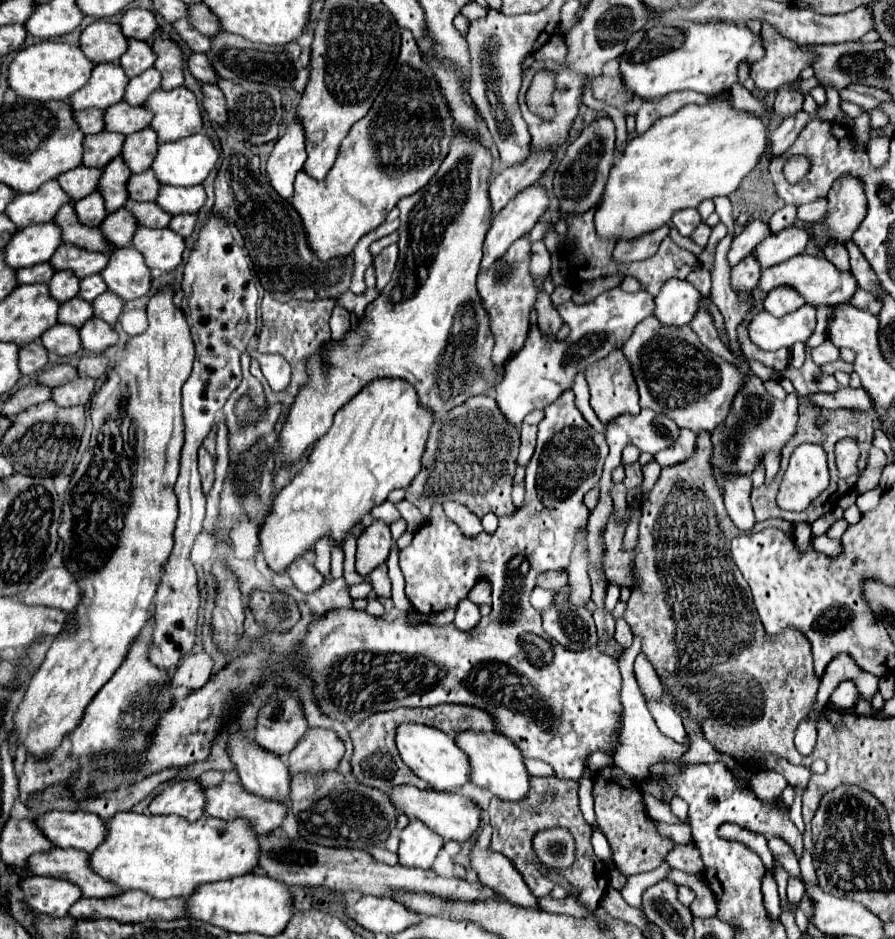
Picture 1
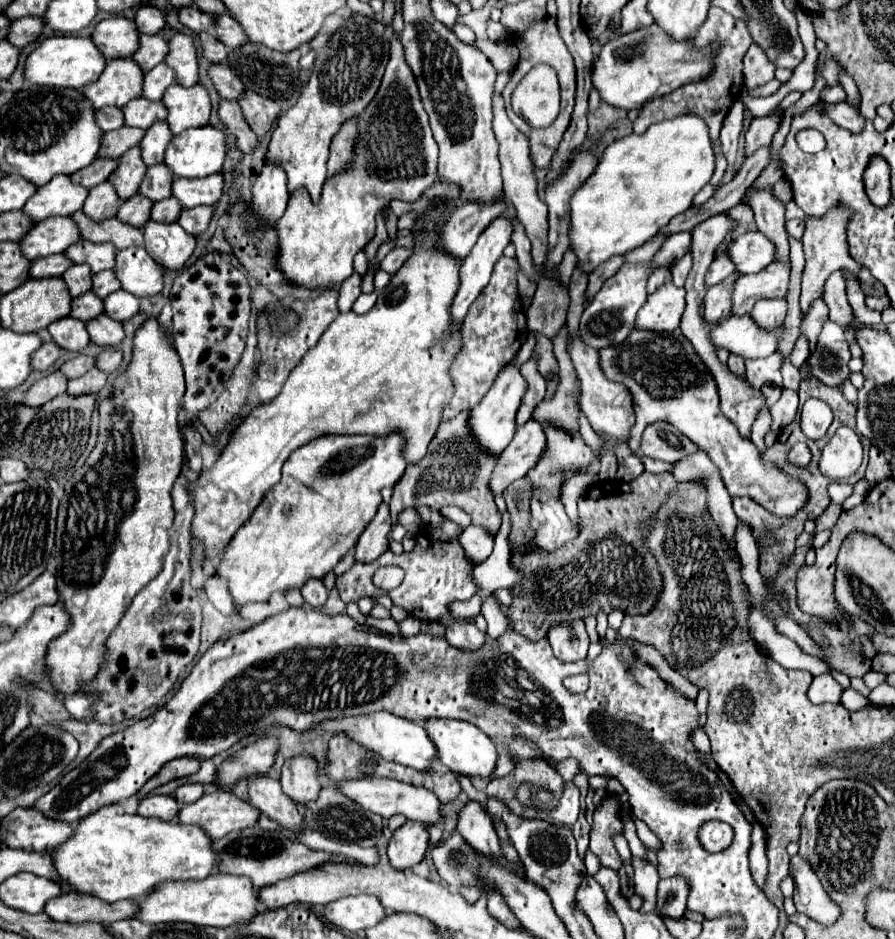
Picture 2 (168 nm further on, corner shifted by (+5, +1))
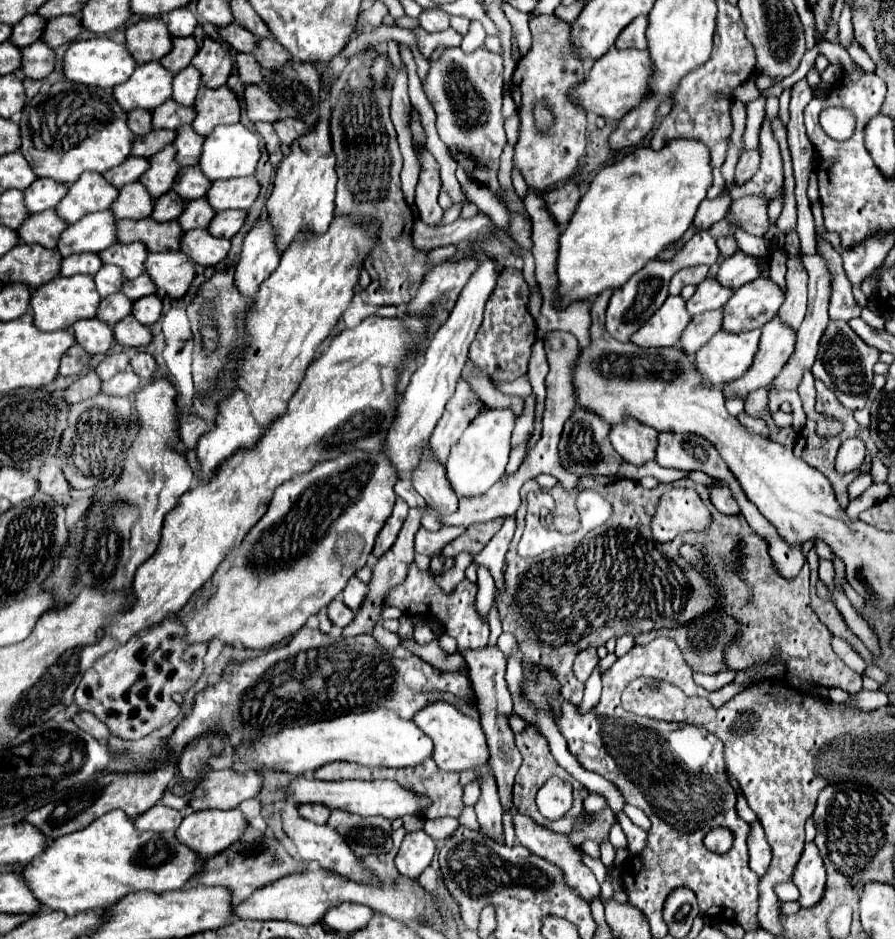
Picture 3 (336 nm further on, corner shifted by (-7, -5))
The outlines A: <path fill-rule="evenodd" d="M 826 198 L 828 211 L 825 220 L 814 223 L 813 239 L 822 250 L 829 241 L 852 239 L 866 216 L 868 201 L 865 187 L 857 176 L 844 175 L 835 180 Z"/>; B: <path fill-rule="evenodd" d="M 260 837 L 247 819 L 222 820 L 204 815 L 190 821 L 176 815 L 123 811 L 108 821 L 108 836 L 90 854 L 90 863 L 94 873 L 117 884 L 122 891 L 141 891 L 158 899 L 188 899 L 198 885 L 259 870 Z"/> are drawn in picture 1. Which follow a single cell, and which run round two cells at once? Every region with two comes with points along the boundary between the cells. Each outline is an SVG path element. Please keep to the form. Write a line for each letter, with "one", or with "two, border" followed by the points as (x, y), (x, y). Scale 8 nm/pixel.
A: one
B: one

